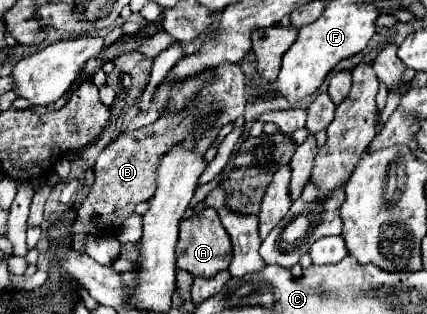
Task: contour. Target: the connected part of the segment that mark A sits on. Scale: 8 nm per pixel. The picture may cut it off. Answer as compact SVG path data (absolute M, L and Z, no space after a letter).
M202 209L198 215L184 219L180 223L180 237L176 245L176 267L184 269L192 275L202 275L202 277L212 277L218 271L228 269L232 261L232 243L222 227L216 209Z

